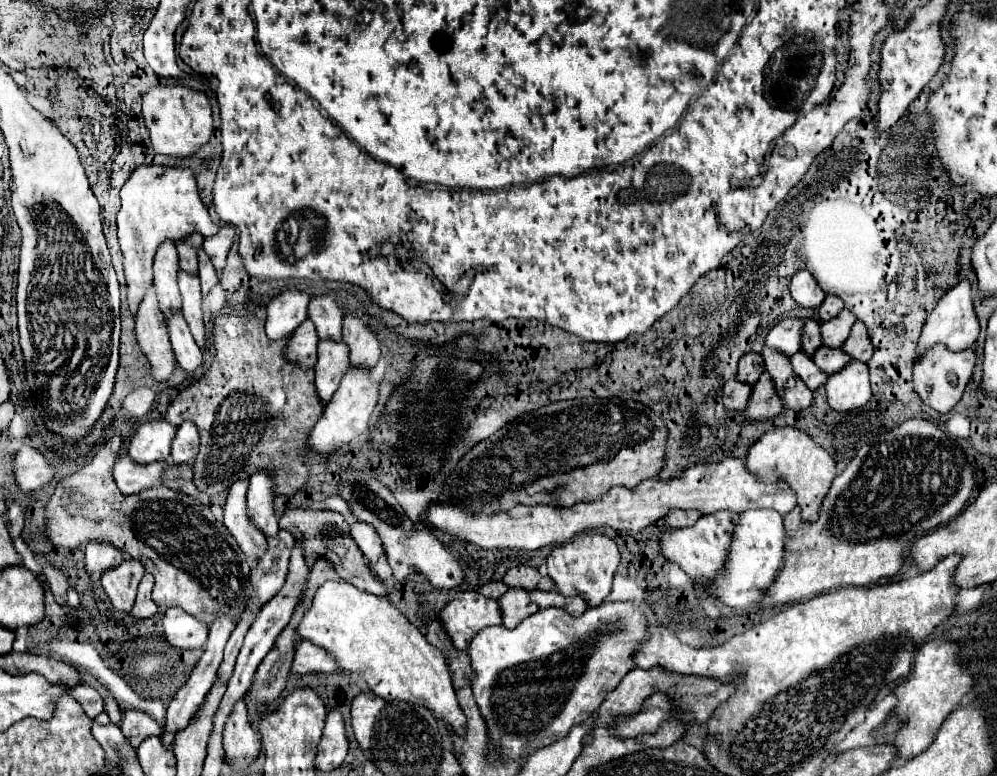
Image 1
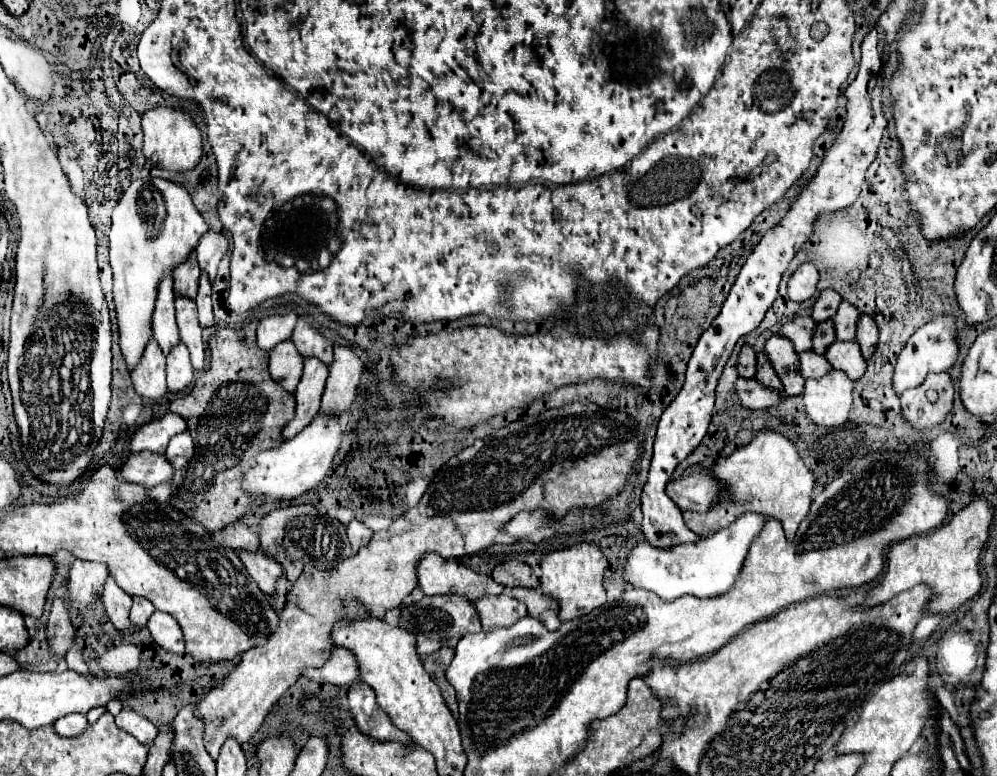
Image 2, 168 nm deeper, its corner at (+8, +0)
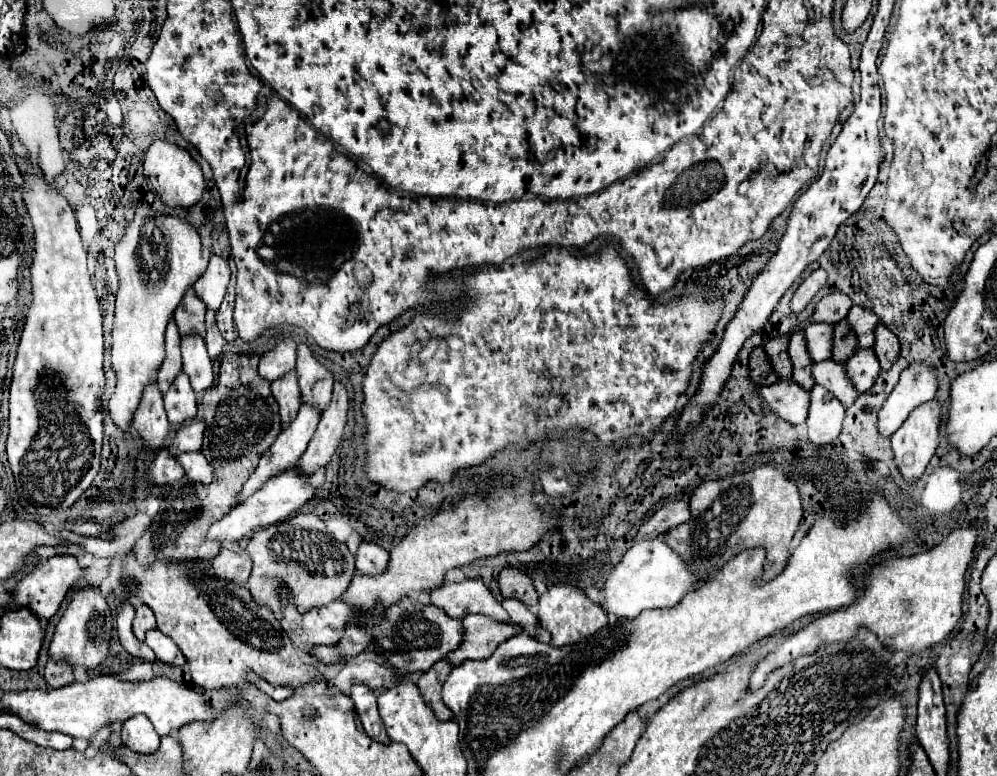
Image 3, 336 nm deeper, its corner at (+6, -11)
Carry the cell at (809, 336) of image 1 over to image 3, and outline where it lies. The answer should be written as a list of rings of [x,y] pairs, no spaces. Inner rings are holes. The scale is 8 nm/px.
[[[847,320],[835,324],[833,326],[833,356],[831,356],[831,360],[843,364],[855,350],[857,350],[857,340],[855,340],[855,334],[851,332]]]

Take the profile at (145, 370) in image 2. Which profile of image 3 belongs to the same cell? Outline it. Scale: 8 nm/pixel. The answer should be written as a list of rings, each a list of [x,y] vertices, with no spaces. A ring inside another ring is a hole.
[[[151,382],[143,390],[139,408],[133,416],[133,426],[139,432],[139,436],[145,440],[145,448],[159,450],[165,444],[169,432],[169,420],[163,408],[163,396],[159,392],[157,382]]]

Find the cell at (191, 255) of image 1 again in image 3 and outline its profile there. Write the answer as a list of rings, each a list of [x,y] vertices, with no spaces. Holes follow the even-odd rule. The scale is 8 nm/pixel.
[[[189,288],[175,310],[175,322],[181,336],[193,334],[193,332],[205,336],[205,310],[207,308],[201,304],[195,290]]]

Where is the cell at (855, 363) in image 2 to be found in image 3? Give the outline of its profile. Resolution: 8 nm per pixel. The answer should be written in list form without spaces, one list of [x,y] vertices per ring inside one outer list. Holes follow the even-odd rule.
[[[859,348],[843,366],[847,378],[853,382],[857,392],[867,392],[875,384],[877,374],[881,370],[879,360],[875,360],[875,352],[871,348],[869,350]]]

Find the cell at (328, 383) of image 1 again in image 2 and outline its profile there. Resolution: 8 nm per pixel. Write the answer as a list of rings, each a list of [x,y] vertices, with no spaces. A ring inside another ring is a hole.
[[[315,357],[305,359],[305,369],[303,369],[303,377],[295,389],[295,417],[291,421],[287,421],[285,429],[281,431],[285,441],[289,437],[295,437],[301,429],[305,429],[315,415],[319,413],[319,403],[321,403],[321,395],[325,389],[325,381],[327,381],[329,369],[325,367],[325,363],[321,363]]]

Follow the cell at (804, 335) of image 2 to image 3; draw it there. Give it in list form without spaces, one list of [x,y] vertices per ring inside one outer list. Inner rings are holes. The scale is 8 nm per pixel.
[[[809,324],[805,332],[807,352],[813,362],[831,358],[831,324]]]

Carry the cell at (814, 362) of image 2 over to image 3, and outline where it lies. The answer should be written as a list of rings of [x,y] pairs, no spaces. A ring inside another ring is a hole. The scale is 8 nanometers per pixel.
[[[833,360],[815,362],[813,368],[811,368],[811,374],[813,374],[815,384],[821,384],[823,388],[827,388],[845,406],[853,404],[857,392],[855,392],[855,388],[851,388],[851,382],[847,380],[847,376],[843,376],[843,366],[841,364],[835,364]]]

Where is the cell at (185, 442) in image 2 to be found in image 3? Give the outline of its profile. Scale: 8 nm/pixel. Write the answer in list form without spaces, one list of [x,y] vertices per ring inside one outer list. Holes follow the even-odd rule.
[[[183,452],[177,456],[177,462],[183,466],[189,480],[209,484],[213,480],[213,468],[207,464],[201,452]]]

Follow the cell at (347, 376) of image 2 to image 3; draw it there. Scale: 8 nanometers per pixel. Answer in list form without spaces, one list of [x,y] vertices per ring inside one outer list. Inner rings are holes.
[[[335,380],[333,398],[331,398],[327,410],[321,414],[319,426],[317,426],[305,454],[297,462],[299,468],[303,468],[303,472],[313,474],[317,468],[325,466],[331,460],[331,456],[335,454],[335,450],[339,448],[341,438],[343,438],[347,410],[349,410],[347,390],[339,380]]]

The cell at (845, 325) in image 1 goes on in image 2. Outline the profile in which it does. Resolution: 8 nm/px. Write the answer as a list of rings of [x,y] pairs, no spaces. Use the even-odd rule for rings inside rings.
[[[843,301],[837,309],[837,315],[833,317],[835,321],[835,331],[837,331],[837,339],[839,341],[851,341],[855,339],[855,331],[857,331],[857,321],[859,321],[859,311],[855,305],[851,305],[849,301]]]

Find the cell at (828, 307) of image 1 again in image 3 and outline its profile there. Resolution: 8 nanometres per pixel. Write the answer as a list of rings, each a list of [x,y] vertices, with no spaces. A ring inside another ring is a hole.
[[[833,292],[829,296],[823,296],[813,312],[813,322],[825,322],[825,324],[837,324],[841,322],[849,308],[851,308],[851,300],[849,296],[841,294],[841,292]]]

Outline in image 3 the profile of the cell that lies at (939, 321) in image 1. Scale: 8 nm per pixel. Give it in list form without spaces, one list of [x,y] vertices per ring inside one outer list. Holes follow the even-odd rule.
[[[911,362],[899,376],[897,386],[879,410],[879,430],[891,436],[909,416],[913,408],[935,398],[937,392],[937,368],[927,362]]]

